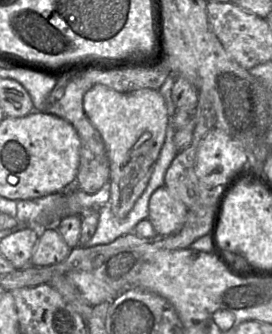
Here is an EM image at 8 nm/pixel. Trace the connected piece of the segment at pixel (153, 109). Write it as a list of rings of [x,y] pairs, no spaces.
[[[96,84],[84,94],[83,108],[106,147],[110,169],[110,209],[116,218],[123,219],[145,190],[163,146],[168,125],[165,100],[155,89],[120,93]]]

